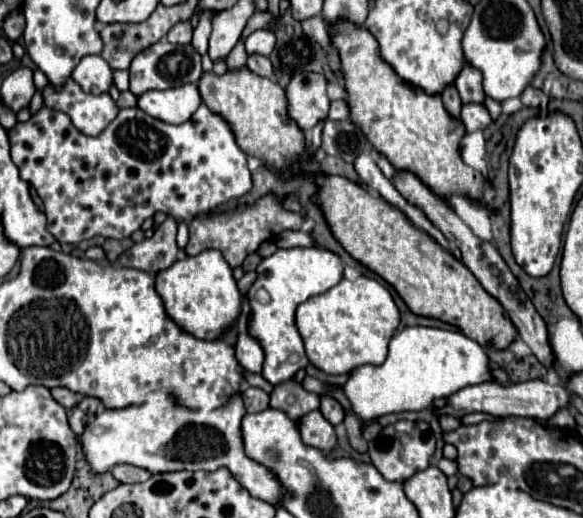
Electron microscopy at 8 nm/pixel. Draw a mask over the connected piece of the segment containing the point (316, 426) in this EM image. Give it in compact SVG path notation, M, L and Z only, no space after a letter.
M313 410L299 420L299 432L301 432L301 440L307 446L319 448L323 452L331 452L337 444L335 428L323 418L319 410Z

